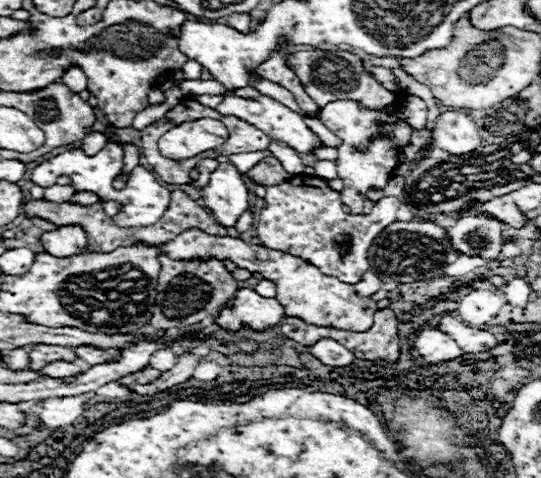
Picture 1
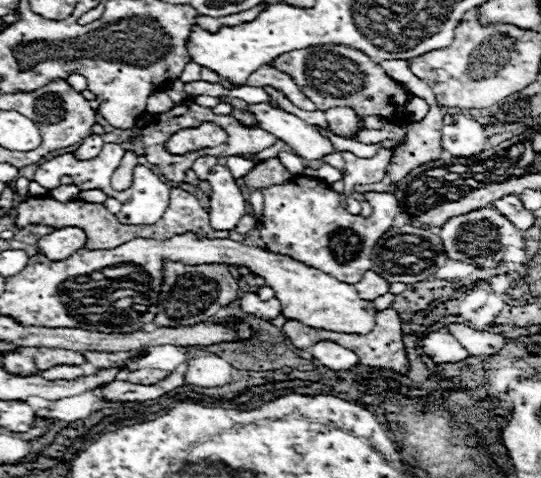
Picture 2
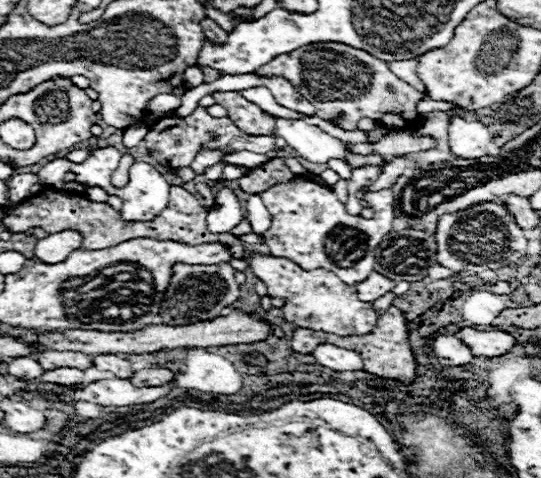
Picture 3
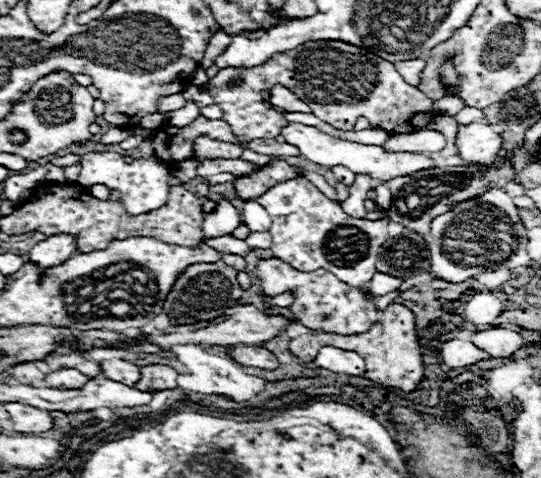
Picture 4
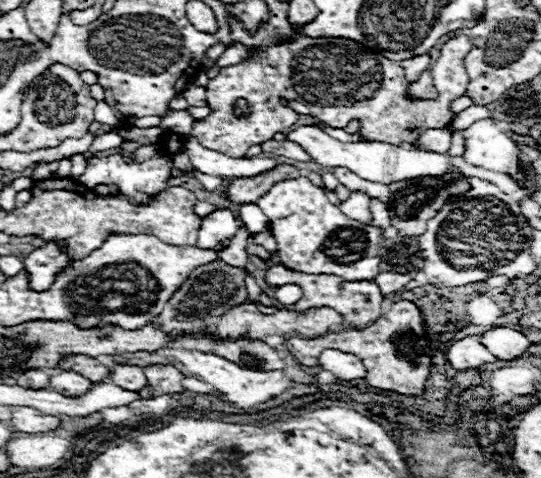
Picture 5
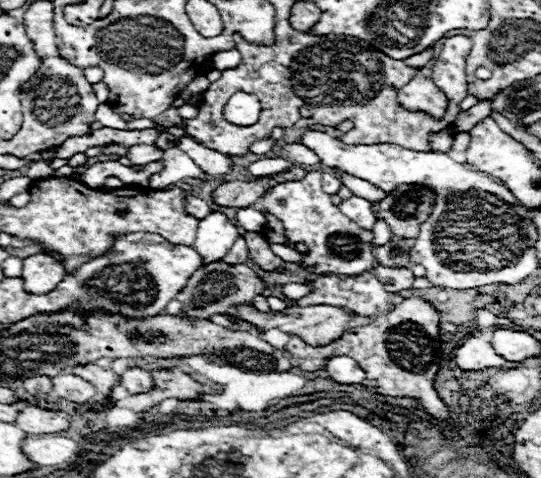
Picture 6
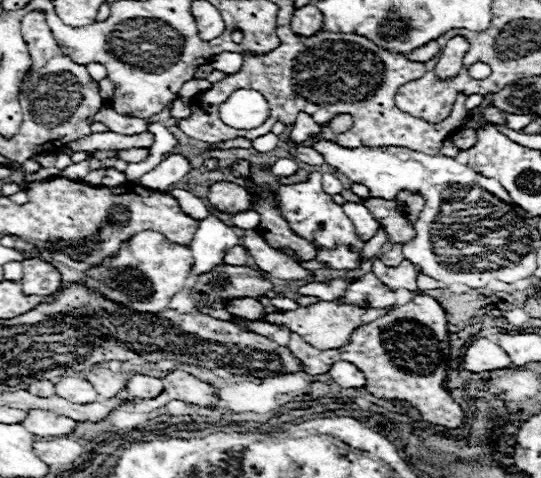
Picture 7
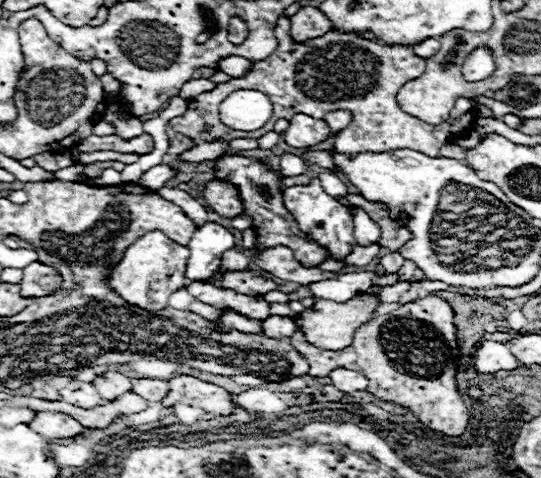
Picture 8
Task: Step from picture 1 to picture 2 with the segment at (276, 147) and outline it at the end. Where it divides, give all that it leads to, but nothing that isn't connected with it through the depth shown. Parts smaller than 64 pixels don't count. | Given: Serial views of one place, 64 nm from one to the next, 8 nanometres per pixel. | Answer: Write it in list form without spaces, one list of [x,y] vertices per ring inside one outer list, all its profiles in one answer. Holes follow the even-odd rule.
[[[282,150],[280,154],[278,154],[278,160],[288,168],[288,172],[292,172],[292,174],[302,174],[304,172],[304,164],[302,164],[302,158],[300,156],[296,156],[294,152],[286,152],[286,150]]]

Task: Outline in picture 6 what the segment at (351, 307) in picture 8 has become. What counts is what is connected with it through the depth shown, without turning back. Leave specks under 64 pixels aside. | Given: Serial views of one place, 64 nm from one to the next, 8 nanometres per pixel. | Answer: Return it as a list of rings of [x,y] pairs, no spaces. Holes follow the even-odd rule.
[[[242,304],[232,312],[232,316],[238,320],[244,320],[244,322],[250,322],[252,326],[256,326],[258,332],[266,332],[270,328],[276,328],[276,330],[282,330],[288,334],[296,334],[296,336],[304,338],[308,344],[328,344],[328,342],[340,338],[342,332],[348,330],[348,322],[354,318],[354,314],[350,314],[342,308],[336,308],[336,306],[326,306],[326,304],[306,306],[306,308],[292,306],[292,308],[286,308],[282,312],[260,312],[252,304]]]

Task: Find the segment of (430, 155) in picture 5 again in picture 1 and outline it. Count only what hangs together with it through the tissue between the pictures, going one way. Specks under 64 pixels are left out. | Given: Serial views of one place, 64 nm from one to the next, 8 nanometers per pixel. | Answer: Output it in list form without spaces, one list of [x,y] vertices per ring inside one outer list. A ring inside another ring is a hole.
[[[260,94],[258,98],[240,98],[240,96],[227,96],[223,102],[216,106],[218,112],[224,112],[226,116],[240,116],[240,120],[248,120],[248,124],[260,128],[262,132],[266,132],[270,138],[280,140],[284,144],[292,144],[292,148],[296,148],[298,152],[312,152],[312,146],[322,144],[318,140],[318,136],[314,136],[314,132],[304,124],[304,120],[292,112],[290,108],[286,108],[284,104],[280,104],[274,98],[268,98],[264,94]]]

